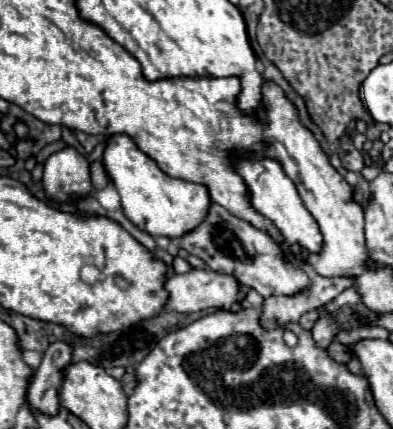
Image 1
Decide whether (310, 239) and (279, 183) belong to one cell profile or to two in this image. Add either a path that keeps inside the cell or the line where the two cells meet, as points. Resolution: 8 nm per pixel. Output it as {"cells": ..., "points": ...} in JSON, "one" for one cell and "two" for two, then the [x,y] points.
{"cells":"one","points":[[292,214]]}

